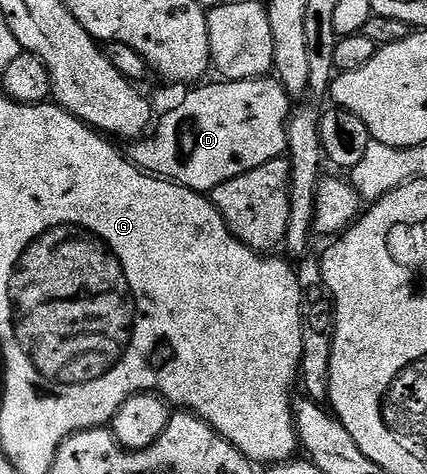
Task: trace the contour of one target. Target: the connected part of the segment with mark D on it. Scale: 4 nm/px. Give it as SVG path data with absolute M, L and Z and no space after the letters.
M274 75L243 81L218 79L215 85L206 84L191 88L194 90L182 105L163 117L161 114L153 132L135 140L130 153L128 149L129 161L143 173L203 195L220 183L228 183L228 179L236 179L236 175L256 171L256 167L283 156L292 112L290 93Z

